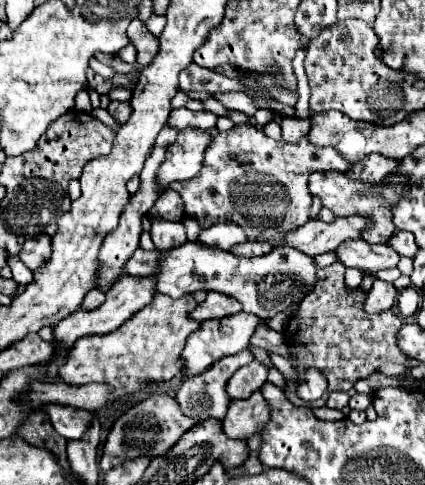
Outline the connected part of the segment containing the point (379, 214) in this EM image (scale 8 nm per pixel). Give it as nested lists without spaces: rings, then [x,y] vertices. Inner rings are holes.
[[[312,173],[310,181],[308,181],[310,195],[318,197],[334,213],[334,217],[358,215],[358,217],[370,219],[372,223],[370,223],[370,227],[366,227],[362,231],[362,239],[372,245],[388,243],[388,239],[396,233],[396,225],[392,223],[392,209],[400,203],[406,185],[408,185],[408,175],[400,175],[400,173],[388,175],[376,183],[350,179],[350,177],[346,177],[346,173]],[[374,187],[384,187],[384,189],[380,193],[376,193],[376,191],[372,191]]]

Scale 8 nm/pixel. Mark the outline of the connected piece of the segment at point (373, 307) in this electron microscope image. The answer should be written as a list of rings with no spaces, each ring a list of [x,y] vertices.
[[[376,279],[372,289],[368,291],[366,301],[364,301],[364,311],[366,313],[380,313],[380,311],[392,309],[396,297],[398,297],[398,291],[392,283]]]

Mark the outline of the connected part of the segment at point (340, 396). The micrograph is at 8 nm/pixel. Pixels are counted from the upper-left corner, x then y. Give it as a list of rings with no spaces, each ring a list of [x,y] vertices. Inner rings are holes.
[[[330,393],[326,405],[330,409],[344,409],[348,405],[348,395],[346,393]]]

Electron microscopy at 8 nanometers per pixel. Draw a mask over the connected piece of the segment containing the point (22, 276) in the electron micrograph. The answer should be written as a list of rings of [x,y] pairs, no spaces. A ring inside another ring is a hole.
[[[10,255],[8,257],[8,267],[12,269],[12,279],[18,283],[18,285],[28,285],[32,281],[32,271],[20,261],[18,255]]]

